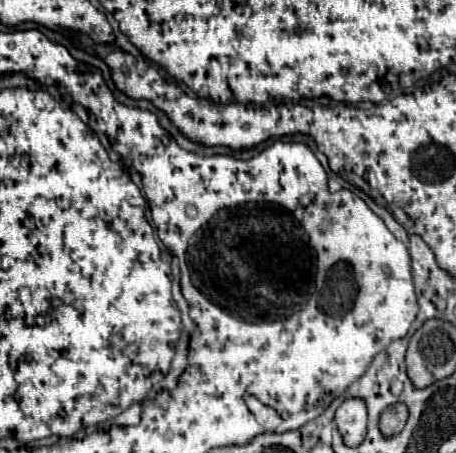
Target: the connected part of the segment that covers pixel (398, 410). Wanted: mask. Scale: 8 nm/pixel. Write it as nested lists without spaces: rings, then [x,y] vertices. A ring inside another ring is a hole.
[[[404,403],[390,405],[380,417],[380,431],[382,431],[382,435],[396,435],[396,433],[400,433],[404,429],[404,425],[406,425],[406,419],[408,419],[408,407]]]

